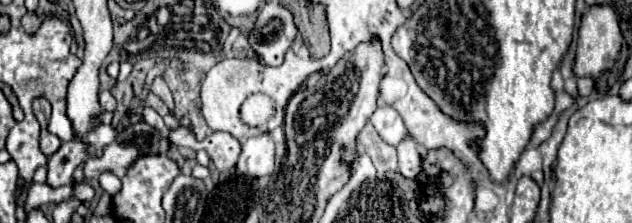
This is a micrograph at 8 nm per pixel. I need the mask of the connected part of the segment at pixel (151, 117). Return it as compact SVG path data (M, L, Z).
M144 107L144 111L142 111L142 117L144 117L144 121L148 123L148 125L152 125L152 127L164 127L164 121L162 121L162 117L152 109L152 107Z

